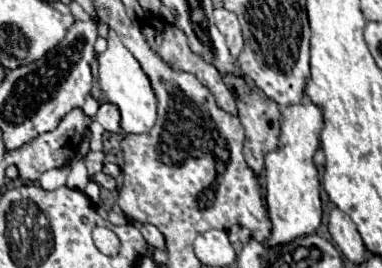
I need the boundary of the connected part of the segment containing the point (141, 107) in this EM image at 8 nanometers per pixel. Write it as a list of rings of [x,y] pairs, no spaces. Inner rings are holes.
[[[109,31],[107,51],[97,55],[97,63],[99,63],[99,85],[105,97],[111,103],[115,103],[121,111],[121,129],[125,133],[147,133],[157,119],[157,99],[147,75],[141,71],[137,59],[131,55],[129,49],[125,49],[115,31]]]

